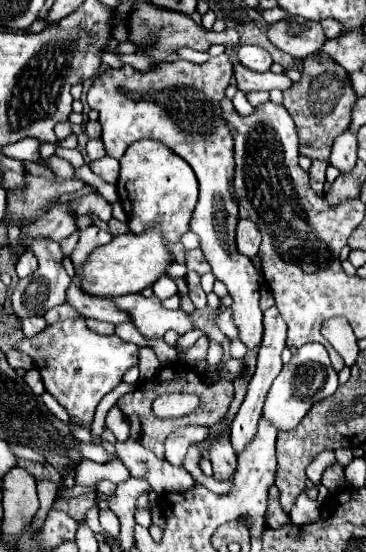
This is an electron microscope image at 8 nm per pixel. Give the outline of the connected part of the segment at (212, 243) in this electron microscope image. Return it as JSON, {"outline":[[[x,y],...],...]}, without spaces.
{"outline":[[[218,55],[212,57],[210,61],[196,65],[196,63],[188,63],[186,69],[178,63],[184,63],[180,59],[162,63],[156,71],[150,73],[140,73],[136,69],[132,69],[130,65],[124,65],[120,69],[108,69],[104,73],[100,73],[90,91],[88,91],[88,103],[92,109],[96,109],[100,113],[100,125],[102,125],[102,143],[106,147],[106,153],[114,159],[120,159],[124,155],[124,151],[140,139],[156,139],[160,143],[164,143],[168,149],[172,149],[176,155],[180,155],[196,173],[198,185],[200,185],[200,199],[198,205],[192,213],[190,219],[190,231],[194,231],[200,239],[200,249],[206,257],[206,261],[212,267],[212,273],[216,275],[218,281],[222,281],[228,287],[228,293],[232,295],[234,303],[232,303],[232,311],[234,311],[234,319],[240,331],[240,341],[248,347],[248,355],[244,357],[246,361],[246,373],[234,381],[236,387],[236,395],[232,401],[230,411],[226,413],[226,417],[232,417],[238,407],[240,401],[244,399],[244,389],[248,387],[248,379],[252,377],[252,371],[256,367],[256,351],[260,349],[262,343],[262,309],[258,305],[258,289],[262,283],[262,273],[252,265],[252,261],[242,255],[236,247],[236,225],[238,225],[238,205],[234,199],[234,187],[232,187],[232,177],[234,177],[234,145],[232,145],[232,133],[222,117],[222,99],[226,97],[226,87],[230,85],[230,77],[232,77],[232,63],[228,59],[228,55]]]}

